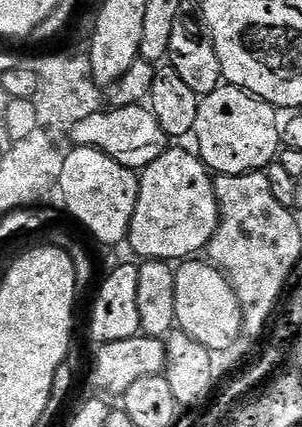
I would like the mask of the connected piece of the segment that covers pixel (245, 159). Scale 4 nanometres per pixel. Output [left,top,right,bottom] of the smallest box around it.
[193,85,281,175]

